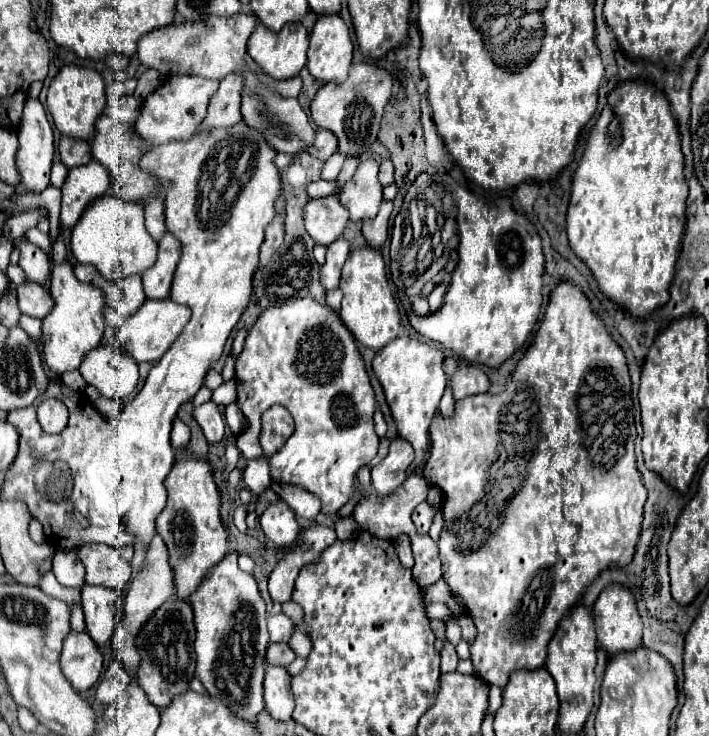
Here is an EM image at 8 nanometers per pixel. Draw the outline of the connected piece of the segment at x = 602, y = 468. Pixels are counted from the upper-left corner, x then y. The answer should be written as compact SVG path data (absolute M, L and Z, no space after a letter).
M560 281L556 289L550 293L550 303L546 307L540 329L536 331L534 341L524 353L524 357L518 361L506 385L506 391L500 395L474 395L456 401L454 413L450 417L442 417L440 413L436 413L428 435L432 447L430 447L428 463L424 465L422 473L430 483L434 483L434 487L438 487L444 493L442 513L446 527L442 529L438 543L440 559L442 559L442 579L448 583L452 595L462 601L466 613L474 619L474 625L478 629L476 643L470 647L474 673L480 675L486 683L504 689L510 673L518 669L538 669L544 665L546 645L552 639L558 621L580 599L580 595L594 581L594 577L610 565L624 567L626 563L630 563L634 555L634 547L640 537L644 503L646 503L646 487L640 479L640 471L636 469L636 457L634 457L636 427L632 415L630 375L628 375L624 351L612 339L612 335L608 335L606 325L592 311L592 305L588 297L582 293L582 289L572 281Z

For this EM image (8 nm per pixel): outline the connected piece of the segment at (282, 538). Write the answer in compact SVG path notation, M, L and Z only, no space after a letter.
M284 501L264 509L260 517L260 527L264 531L264 537L268 537L278 549L294 547L300 535L300 523L294 511Z

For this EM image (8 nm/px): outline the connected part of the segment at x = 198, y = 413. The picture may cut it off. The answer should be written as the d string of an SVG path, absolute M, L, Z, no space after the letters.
M208 401L208 403L200 405L200 407L196 407L196 409L194 409L194 417L196 417L198 425L202 427L206 439L208 439L210 443L218 443L218 441L224 439L224 429L226 429L226 425L224 425L222 415L220 415L220 411L218 411L218 405L216 405L214 401Z

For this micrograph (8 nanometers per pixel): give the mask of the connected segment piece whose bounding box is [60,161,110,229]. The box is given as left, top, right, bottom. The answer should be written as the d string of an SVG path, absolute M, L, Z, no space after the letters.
M90 161L88 165L74 167L68 171L68 177L64 181L62 189L62 213L60 223L68 229L72 229L86 205L104 195L110 187L110 177L106 167L102 167L96 161Z

